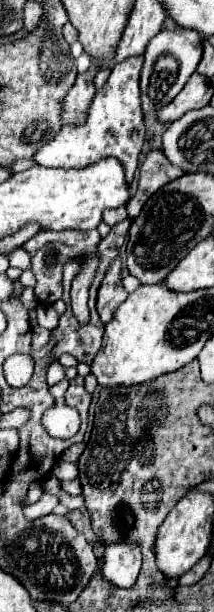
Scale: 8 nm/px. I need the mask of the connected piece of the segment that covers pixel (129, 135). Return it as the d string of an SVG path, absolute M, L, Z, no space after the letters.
M133 56L133 60L125 60L121 64L115 64L107 84L97 90L87 124L83 126L65 126L61 132L47 142L43 148L39 148L33 156L33 160L39 166L51 166L51 168L85 168L91 162L97 162L107 156L115 156L125 166L125 176L131 182L133 172L137 168L137 156L143 146L145 138L145 126L143 126L143 110L141 110L141 92L139 92L139 74L141 74L143 56Z

